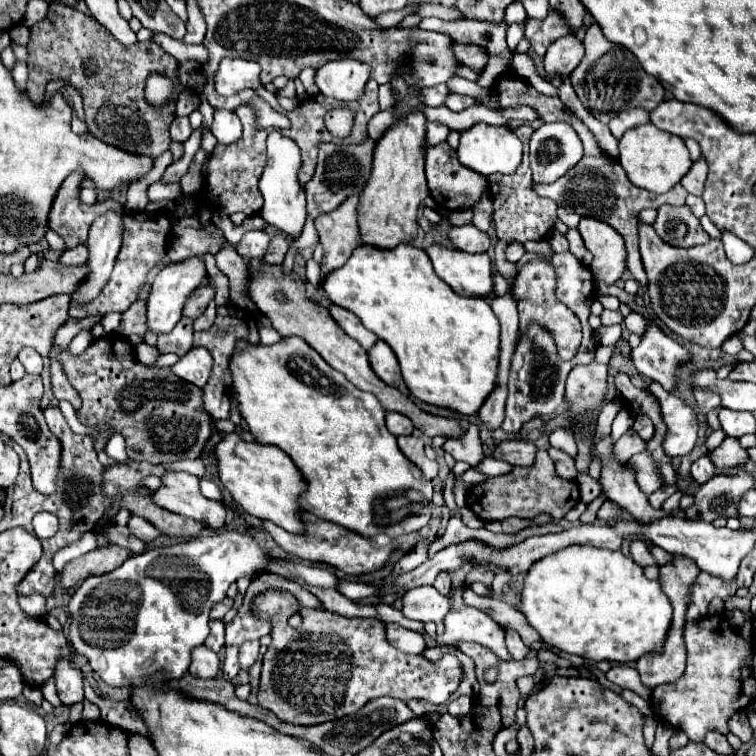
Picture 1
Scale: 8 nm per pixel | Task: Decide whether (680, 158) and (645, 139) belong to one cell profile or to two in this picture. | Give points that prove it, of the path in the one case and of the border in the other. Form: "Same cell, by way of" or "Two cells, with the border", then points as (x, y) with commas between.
Same cell, by way of (661, 155)

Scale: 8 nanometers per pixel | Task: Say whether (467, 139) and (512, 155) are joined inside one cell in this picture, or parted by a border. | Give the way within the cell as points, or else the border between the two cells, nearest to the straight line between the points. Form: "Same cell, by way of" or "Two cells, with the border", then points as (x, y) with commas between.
Same cell, by way of (481, 146)

